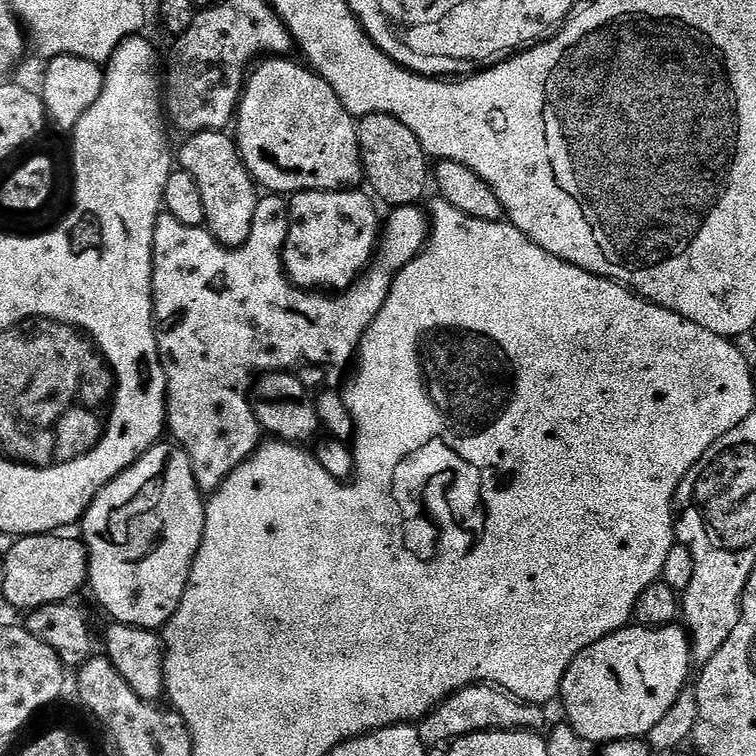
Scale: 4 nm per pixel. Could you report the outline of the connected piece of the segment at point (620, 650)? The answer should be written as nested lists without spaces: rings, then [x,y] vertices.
[[[625,626],[610,633],[598,643],[582,650],[582,654],[574,658],[562,678],[558,700],[564,703],[564,712],[568,715],[567,727],[574,729],[581,740],[589,745],[605,746],[616,741],[647,737],[648,732],[654,730],[658,722],[662,722],[670,706],[674,706],[674,702],[685,691],[684,683],[688,680],[688,667],[691,664],[694,664],[694,649],[689,633],[683,627]]]

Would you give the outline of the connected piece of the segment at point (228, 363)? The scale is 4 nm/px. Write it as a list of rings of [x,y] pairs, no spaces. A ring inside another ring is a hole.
[[[264,194],[256,201],[257,217],[262,218],[262,224],[264,220],[264,257],[261,260],[259,254],[252,249],[253,245],[251,243],[242,244],[239,248],[228,248],[225,244],[220,243],[207,227],[201,226],[201,228],[196,228],[200,226],[193,226],[191,223],[177,220],[171,214],[161,215],[160,219],[156,221],[154,242],[152,243],[152,314],[156,330],[156,345],[160,348],[160,362],[164,365],[164,373],[168,379],[166,428],[170,436],[172,432],[173,437],[171,436],[171,439],[179,447],[183,448],[184,453],[190,458],[192,469],[194,470],[194,478],[196,479],[197,486],[200,487],[201,493],[211,494],[220,488],[226,477],[238,466],[245,464],[262,443],[262,429],[259,422],[256,421],[256,414],[252,411],[250,399],[250,389],[253,387],[254,377],[257,374],[292,370],[295,369],[295,364],[300,364],[303,360],[308,364],[350,363],[349,365],[351,365],[353,363],[354,357],[360,351],[360,340],[366,334],[366,330],[370,330],[374,318],[378,318],[396,273],[401,272],[415,256],[419,256],[424,251],[424,245],[428,243],[430,235],[428,216],[420,209],[420,206],[396,206],[389,212],[392,213],[386,216],[386,223],[383,225],[382,235],[378,241],[378,247],[372,263],[364,269],[355,284],[351,284],[350,287],[344,289],[339,294],[332,295],[321,294],[316,290],[297,288],[285,273],[282,253],[284,251],[284,243],[288,237],[288,205],[283,195]],[[248,300],[260,300],[260,308],[254,309],[253,312],[248,312]]]

